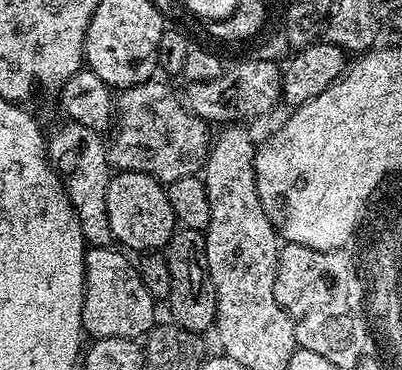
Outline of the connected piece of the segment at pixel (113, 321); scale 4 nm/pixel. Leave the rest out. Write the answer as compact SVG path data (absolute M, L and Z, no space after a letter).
M95 245L85 251L85 298L83 299L84 332L90 338L131 337L141 339L155 325L153 296L143 287L136 264L124 257L120 248Z

